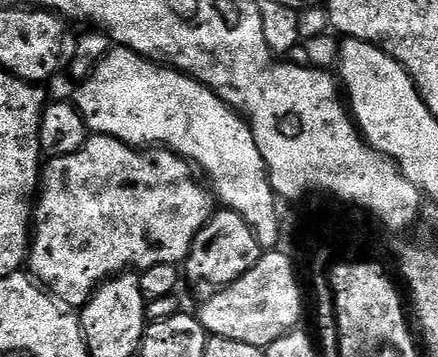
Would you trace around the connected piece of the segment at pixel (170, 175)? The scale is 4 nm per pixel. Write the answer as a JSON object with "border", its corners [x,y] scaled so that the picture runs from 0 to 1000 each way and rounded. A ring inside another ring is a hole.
{"border":[[[212,375],[178,429],[112,443],[96,468],[78,622],[68,636],[59,748],[71,779],[107,807],[139,852],[183,866],[228,796],[295,751],[324,762],[352,742],[418,739],[443,664],[452,664],[489,597],[486,538],[463,510],[457,515],[445,487],[441,459],[395,423],[322,417],[249,378]]]}

